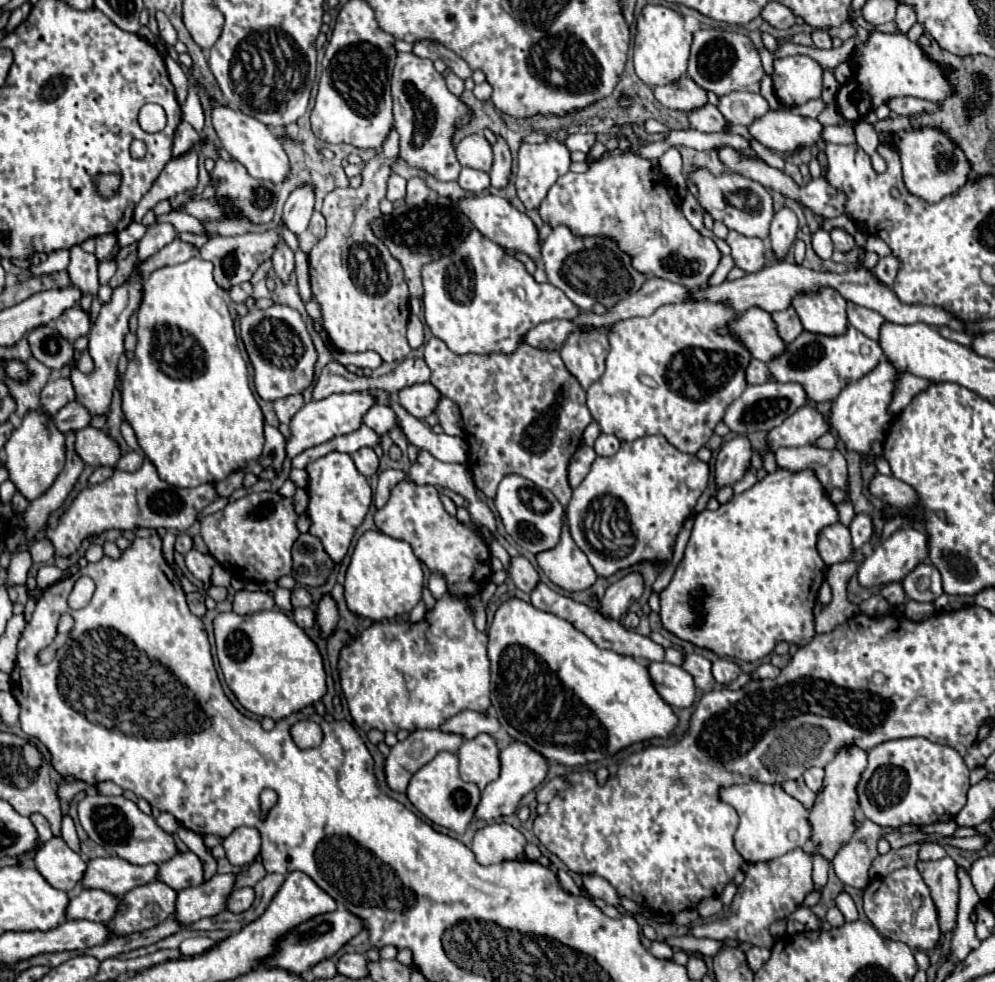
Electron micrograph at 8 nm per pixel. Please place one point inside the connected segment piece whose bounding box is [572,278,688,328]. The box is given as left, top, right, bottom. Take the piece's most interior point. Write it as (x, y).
(654, 293)

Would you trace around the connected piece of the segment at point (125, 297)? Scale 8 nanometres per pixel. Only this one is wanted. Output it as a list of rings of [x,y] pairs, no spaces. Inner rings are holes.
[[[132,274],[130,280],[122,286],[118,286],[112,294],[112,300],[102,306],[98,320],[94,322],[90,336],[88,336],[88,352],[96,364],[92,374],[83,374],[77,368],[74,368],[70,375],[74,392],[78,402],[82,402],[86,406],[86,410],[92,416],[102,416],[108,412],[110,408],[110,400],[112,400],[112,390],[116,384],[116,372],[118,372],[118,358],[124,352],[124,336],[128,334],[128,318],[134,314],[134,310],[138,310],[138,302],[142,300],[142,282],[138,278],[138,274]]]

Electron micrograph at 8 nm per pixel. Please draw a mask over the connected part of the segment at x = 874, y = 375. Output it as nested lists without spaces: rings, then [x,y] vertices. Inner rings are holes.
[[[882,360],[870,374],[866,374],[866,378],[860,378],[858,382],[850,382],[850,386],[844,386],[842,392],[838,394],[838,398],[832,402],[828,426],[848,452],[854,450],[858,454],[866,454],[871,450],[874,440],[884,440],[886,430],[892,420],[886,412],[886,408],[892,400],[896,372],[898,370],[894,370],[894,366],[890,366],[890,362]]]

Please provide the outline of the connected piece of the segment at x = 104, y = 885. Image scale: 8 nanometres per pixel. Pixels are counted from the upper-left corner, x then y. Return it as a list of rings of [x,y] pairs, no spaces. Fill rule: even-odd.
[[[94,858],[82,876],[82,886],[88,890],[104,890],[112,896],[122,896],[136,886],[156,880],[158,866],[134,866],[122,858]]]

